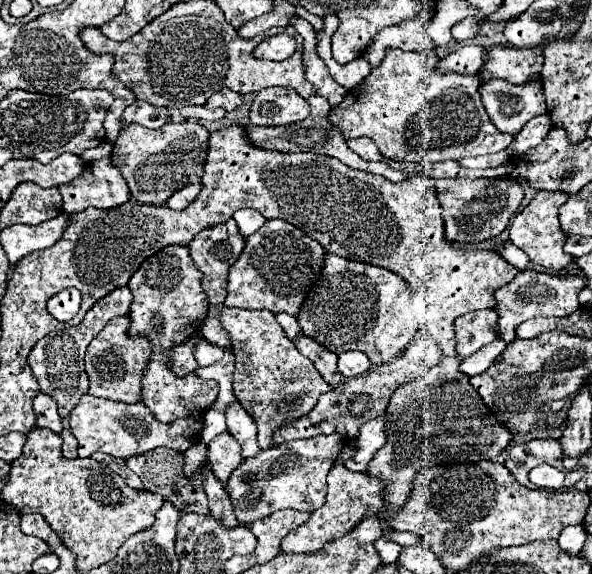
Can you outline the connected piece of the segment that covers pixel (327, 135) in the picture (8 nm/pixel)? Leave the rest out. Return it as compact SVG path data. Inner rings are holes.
M312 95L310 99L306 99L308 105L312 107L312 113L300 121L300 123L294 123L294 125L286 125L286 127L278 127L278 137L276 137L276 127L252 127L248 125L246 127L246 135L248 139L258 145L258 147L264 147L264 149L274 149L274 151L282 151L282 153L298 153L298 151L312 151L312 153L322 153L322 155L328 155L328 157L336 157L340 159L344 165L352 167L352 169L360 169L360 171L368 171L368 173L374 173L374 175L382 175L386 177L388 181L402 181L406 177L404 171L398 171L398 169L392 169L390 165L386 163L374 163L374 161L364 161L360 155L356 155L354 151L348 149L346 145L346 137L340 133L340 129L336 129L324 111L330 111L330 105L326 99L322 99L320 95Z

